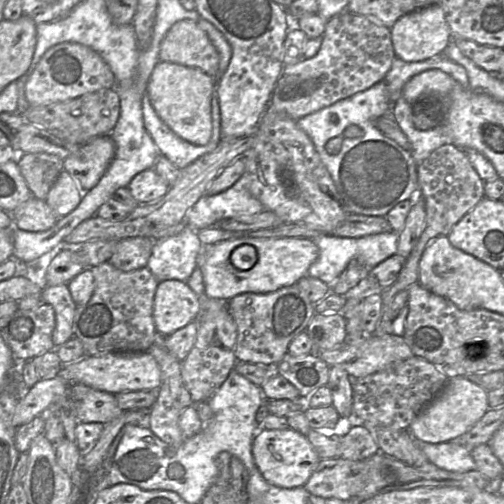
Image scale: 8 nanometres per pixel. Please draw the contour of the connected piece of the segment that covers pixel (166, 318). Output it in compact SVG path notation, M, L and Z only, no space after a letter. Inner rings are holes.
M184 281L159 282L154 296L153 320L156 332L169 336L197 320L200 299Z

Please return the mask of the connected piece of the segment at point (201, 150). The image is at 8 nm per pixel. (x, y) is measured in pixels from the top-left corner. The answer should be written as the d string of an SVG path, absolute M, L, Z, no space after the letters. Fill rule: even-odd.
M146 93L142 102L144 126L153 139L160 155L167 157L178 169L183 169L199 157L213 151L220 143L211 136L204 146L191 144L177 136L157 115Z

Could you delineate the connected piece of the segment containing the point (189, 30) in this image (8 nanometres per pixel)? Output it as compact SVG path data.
M181 20L167 32L160 44L160 62L196 68L217 77L219 54L207 33L196 22Z

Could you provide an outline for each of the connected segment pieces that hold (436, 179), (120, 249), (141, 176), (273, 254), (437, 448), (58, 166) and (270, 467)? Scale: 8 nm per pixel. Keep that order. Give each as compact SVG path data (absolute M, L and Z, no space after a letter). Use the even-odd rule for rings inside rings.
M443 144L432 151L427 158L418 164L417 173L419 191L425 206L425 226L416 245L406 258L396 281L381 294L383 304L387 304L398 292L407 290L418 282L419 261L427 245L436 237L447 236L452 227L485 197L484 183L486 181L480 178L466 151L454 144Z
M141 236L119 240L109 263L124 272L145 268L152 254L153 244L152 239Z
M154 168L138 173L127 187L139 204L160 200L169 191L169 184Z
M243 236L204 247L198 266L203 275L205 295L226 301L243 293L263 294L294 285L308 274L310 266L319 255L313 240L303 238Z
M414 439L414 442L429 462L441 469L459 473L476 470L470 452L471 449L466 448L457 441L435 444Z
M46 153L24 154L18 162L33 197L46 201L48 193L59 174L64 170L64 160Z
M290 428L260 429L252 443L255 465L267 482L280 488L303 487L321 460L307 437Z

